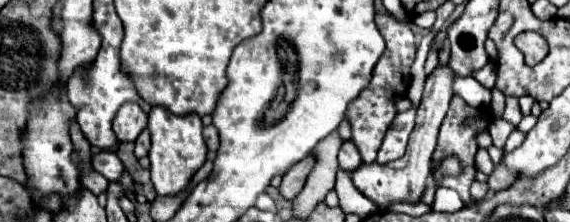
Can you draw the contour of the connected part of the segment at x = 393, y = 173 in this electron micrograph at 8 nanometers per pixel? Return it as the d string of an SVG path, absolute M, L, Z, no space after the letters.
M436 66L434 72L426 78L426 86L424 86L424 94L418 106L418 116L416 116L416 128L410 134L410 142L408 142L408 150L404 154L404 158L396 160L396 162L388 162L388 164L366 164L362 162L362 166L358 166L356 170L350 172L354 186L368 196L370 200L374 200L374 204L378 206L386 206L390 202L398 202L398 200L406 200L406 202L418 202L424 188L428 186L428 178L430 178L430 160L432 160L432 152L436 146L436 138L438 138L438 130L440 124L448 112L448 104L454 96L452 92L452 82L454 82L454 74L450 70L450 66Z

